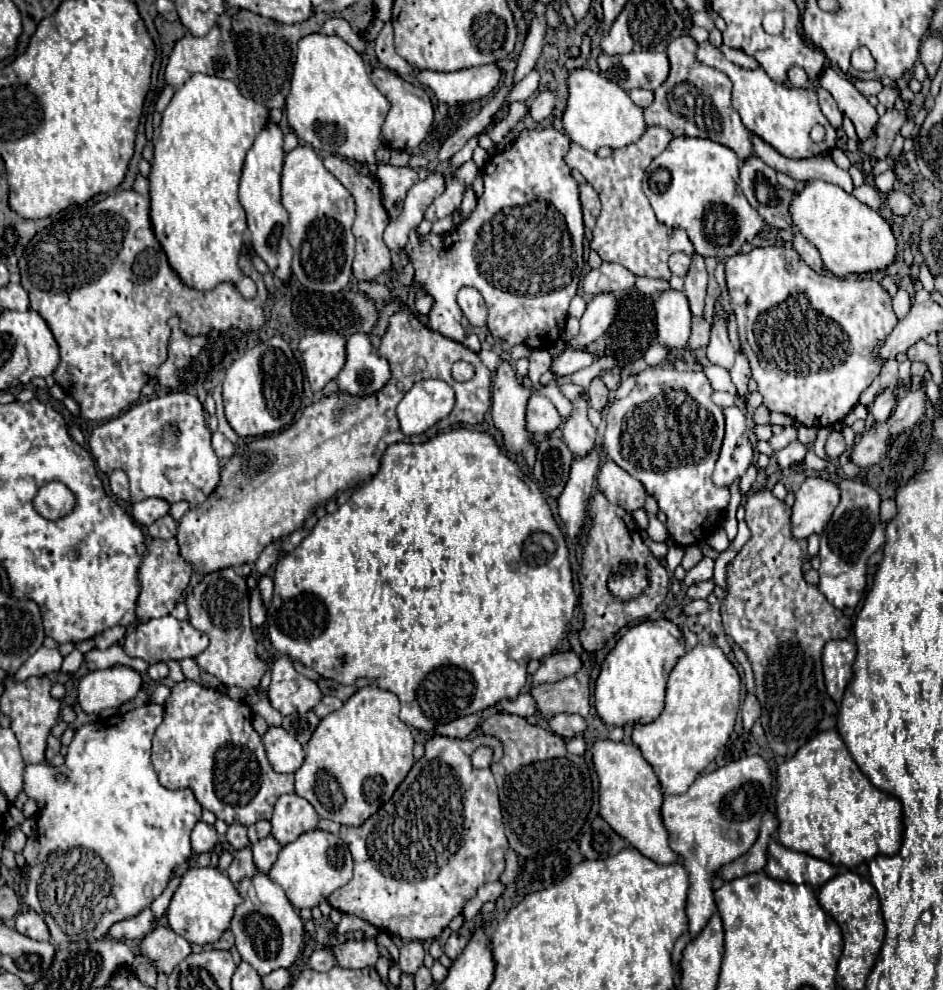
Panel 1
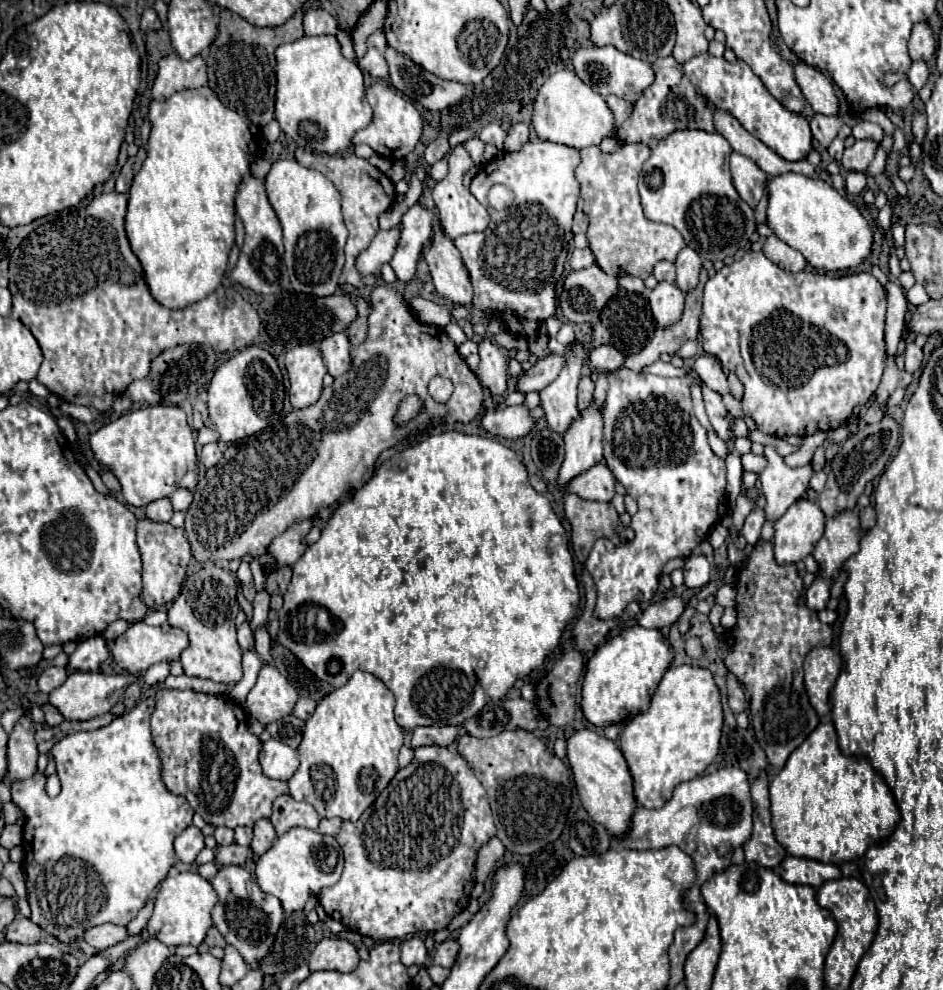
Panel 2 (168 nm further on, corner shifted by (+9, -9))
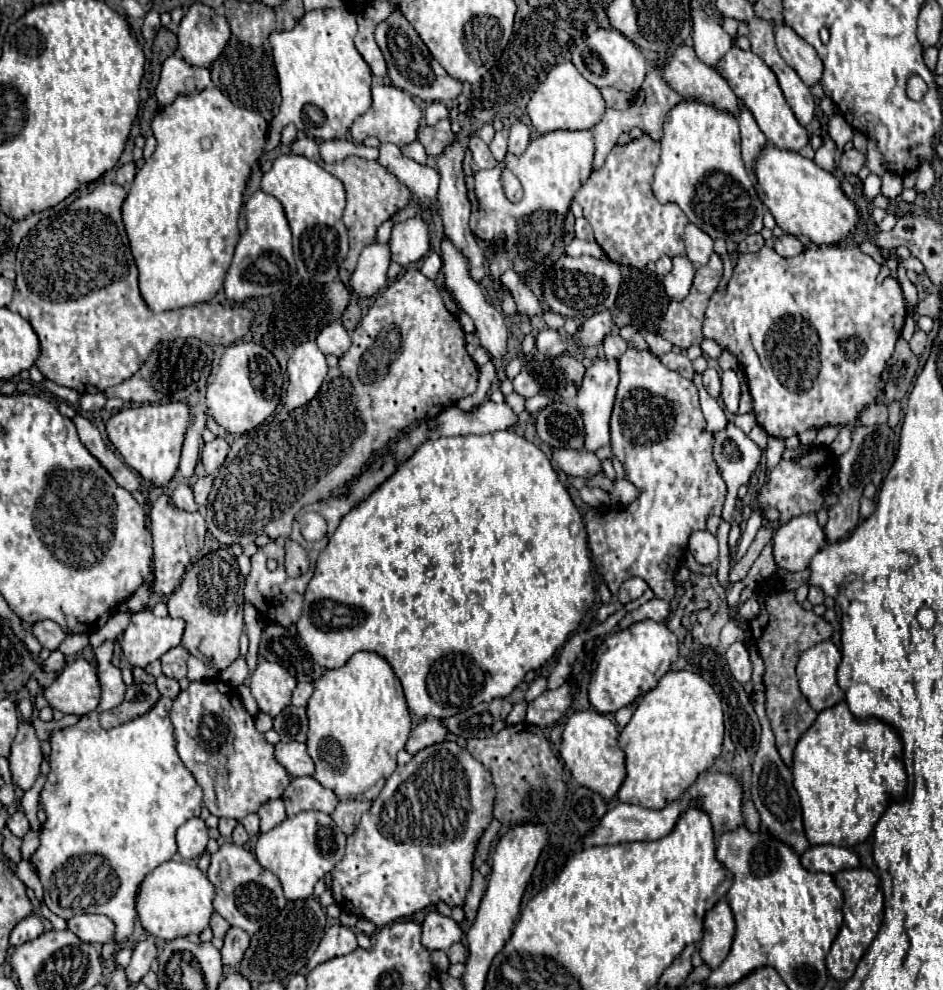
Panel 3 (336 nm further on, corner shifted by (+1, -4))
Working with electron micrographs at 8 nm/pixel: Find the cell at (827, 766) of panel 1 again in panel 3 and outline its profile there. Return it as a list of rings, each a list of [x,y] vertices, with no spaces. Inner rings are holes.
[[[841,701],[821,711],[811,729],[797,741],[793,785],[801,799],[809,843],[853,847],[873,833],[889,801],[905,795],[903,743],[891,725],[875,717],[857,719]]]

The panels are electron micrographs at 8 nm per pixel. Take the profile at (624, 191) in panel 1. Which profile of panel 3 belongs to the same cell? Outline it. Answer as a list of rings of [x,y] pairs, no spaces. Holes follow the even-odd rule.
[[[641,135],[639,139],[629,141],[627,145],[615,145],[607,155],[605,165],[599,171],[593,171],[587,183],[579,189],[579,193],[575,193],[575,201],[583,207],[583,217],[591,223],[597,243],[613,263],[645,269],[649,261],[657,261],[663,255],[677,257],[685,253],[683,229],[689,223],[687,215],[677,205],[663,207],[651,191],[655,165],[659,163],[659,151],[661,145],[647,135]]]

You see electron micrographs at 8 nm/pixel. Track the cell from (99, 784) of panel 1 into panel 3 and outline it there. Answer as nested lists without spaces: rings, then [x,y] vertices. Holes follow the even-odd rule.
[[[104,642],[93,649],[93,655],[97,659],[101,703],[73,727],[51,735],[51,771],[41,789],[47,821],[41,827],[41,845],[29,857],[29,863],[41,879],[49,911],[61,919],[99,913],[115,923],[115,937],[103,947],[103,959],[107,961],[133,935],[135,897],[141,881],[177,853],[177,827],[199,817],[203,805],[201,787],[175,751],[169,719],[171,699],[159,701],[155,709],[129,723],[109,731],[101,729],[99,713],[111,709],[111,699],[105,699],[105,683],[111,693],[111,669],[117,669],[111,663],[113,643]],[[83,863],[111,867],[83,867]]]

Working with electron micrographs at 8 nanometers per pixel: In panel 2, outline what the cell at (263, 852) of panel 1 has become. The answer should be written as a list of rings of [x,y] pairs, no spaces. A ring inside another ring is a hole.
[[[267,818],[259,820],[259,822],[255,824],[255,838],[253,838],[253,842],[251,842],[253,854],[255,854],[255,856],[263,856],[263,854],[273,846],[275,838],[277,838],[277,836],[275,836],[275,830],[273,830],[271,822],[269,822]]]

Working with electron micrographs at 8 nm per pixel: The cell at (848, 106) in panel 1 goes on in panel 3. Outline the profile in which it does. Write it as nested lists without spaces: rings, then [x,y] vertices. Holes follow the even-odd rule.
[[[773,23],[773,31],[775,31],[775,43],[781,57],[797,71],[803,83],[809,87],[819,83],[821,73],[823,73],[823,63],[819,61],[815,49],[807,45],[807,41],[803,41],[785,23]]]

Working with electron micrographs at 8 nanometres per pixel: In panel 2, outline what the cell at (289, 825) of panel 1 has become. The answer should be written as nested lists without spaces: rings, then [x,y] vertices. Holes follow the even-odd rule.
[[[289,794],[279,796],[273,802],[273,814],[271,814],[271,824],[275,826],[277,836],[285,834],[287,830],[301,826],[301,828],[309,828],[309,830],[317,830],[319,826],[319,816],[315,812],[315,808],[307,802],[297,802],[293,800]]]

